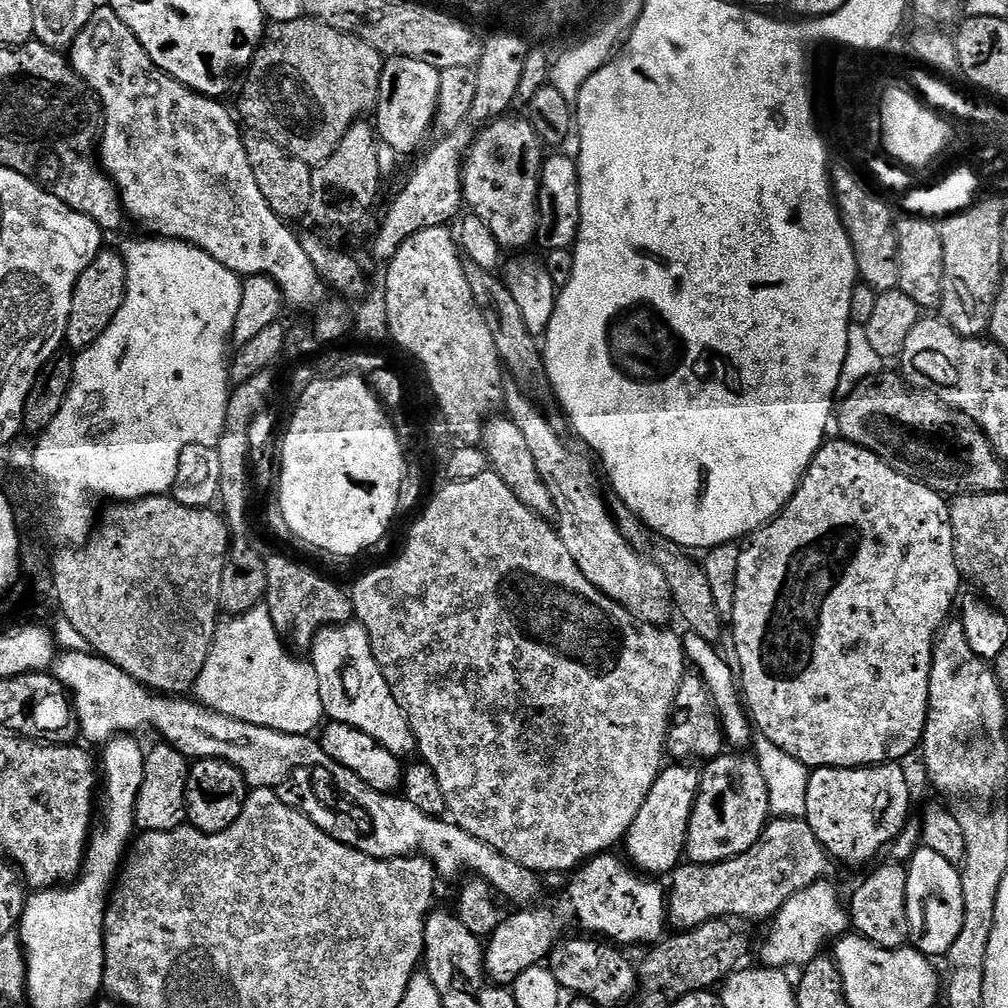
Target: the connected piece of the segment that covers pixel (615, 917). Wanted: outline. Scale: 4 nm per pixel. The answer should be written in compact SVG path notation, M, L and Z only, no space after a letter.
M616 854L596 856L571 873L569 880L572 881L560 904L561 913L552 908L528 906L516 910L513 916L505 915L498 930L487 937L484 970L493 984L515 985L518 977L526 974L526 970L543 965L561 939L564 916L573 916L588 931L585 933L595 934L620 946L652 946L665 935L664 923L667 925L670 920L665 885L660 885L663 883L659 879L641 874L627 859L619 860Z

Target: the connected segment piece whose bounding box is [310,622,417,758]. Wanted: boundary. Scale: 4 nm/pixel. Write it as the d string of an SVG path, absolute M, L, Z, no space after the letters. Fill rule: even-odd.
M359 622L332 624L321 628L312 640L310 662L318 674L318 690L322 694L325 717L337 724L370 734L390 754L407 758L417 751L416 735L412 733L402 706L394 698L382 670L372 653L370 638Z

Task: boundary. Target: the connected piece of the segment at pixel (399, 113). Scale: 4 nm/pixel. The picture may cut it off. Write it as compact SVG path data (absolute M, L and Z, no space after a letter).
M393 56L384 60L384 69L374 109L374 127L379 139L397 154L412 152L434 128L438 98L440 69L430 66L428 60Z

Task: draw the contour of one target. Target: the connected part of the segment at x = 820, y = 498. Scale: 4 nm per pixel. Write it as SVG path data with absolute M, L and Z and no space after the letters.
M832 439L816 452L812 465L785 508L743 545L738 562L738 594L730 617L730 629L742 662L742 676L738 684L755 729L809 770L871 768L889 762L904 762L900 760L921 747L928 721L932 651L937 634L953 615L952 603L956 595L957 600L961 595L962 585L960 567L954 554L949 501L925 484L906 478L906 474L898 474L898 470L886 466L878 454L851 444L849 440Z

